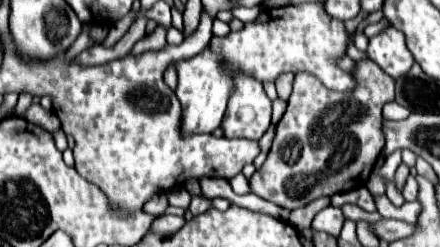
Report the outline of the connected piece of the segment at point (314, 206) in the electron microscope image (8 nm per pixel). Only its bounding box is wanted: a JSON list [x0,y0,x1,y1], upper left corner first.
[288,197,330,231]

